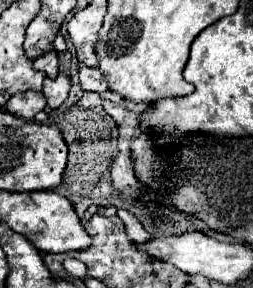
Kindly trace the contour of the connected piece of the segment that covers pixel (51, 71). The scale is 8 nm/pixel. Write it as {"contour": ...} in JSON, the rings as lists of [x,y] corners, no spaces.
{"contour":[[[53,50],[53,52],[47,52],[43,56],[39,56],[35,62],[33,62],[35,70],[43,70],[49,78],[55,78],[59,74],[59,54]]]}

